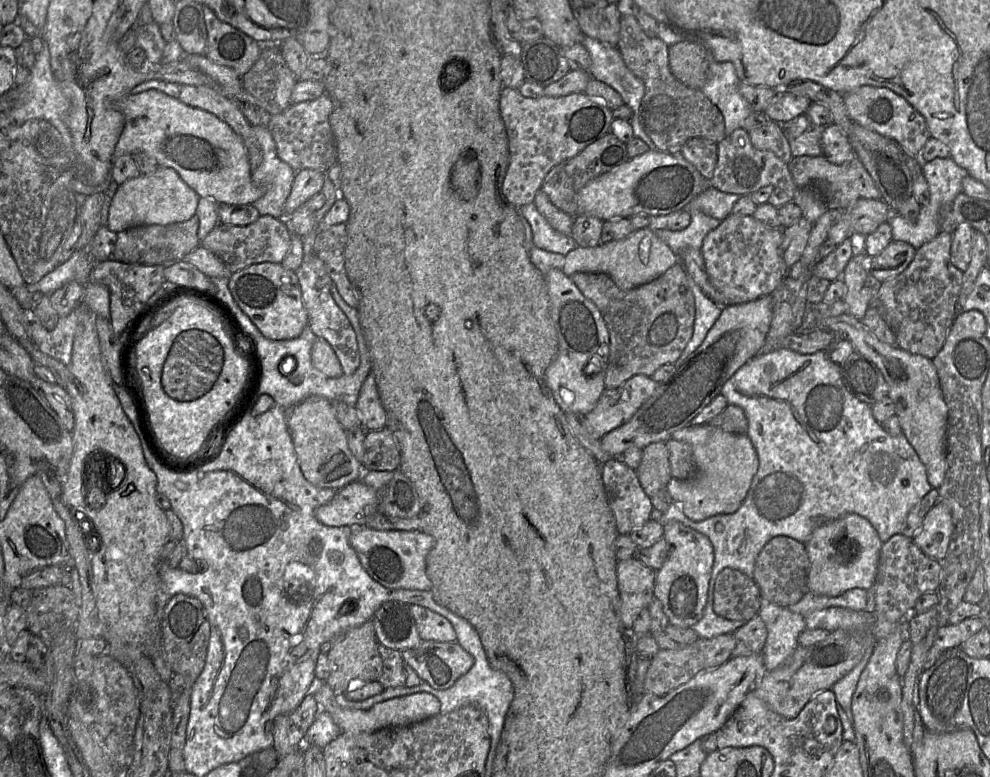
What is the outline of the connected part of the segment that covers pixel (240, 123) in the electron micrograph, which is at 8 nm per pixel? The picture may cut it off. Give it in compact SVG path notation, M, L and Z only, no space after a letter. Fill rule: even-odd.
M181 85L178 99L183 103L208 111L226 122L243 140L252 173L263 161L263 151L253 131L236 104L208 86Z

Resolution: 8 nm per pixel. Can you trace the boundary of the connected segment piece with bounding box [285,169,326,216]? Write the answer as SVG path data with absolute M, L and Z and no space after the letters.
M312 169L296 171L291 194L285 204L285 215L291 215L295 210L305 205L313 196L322 192L325 174Z

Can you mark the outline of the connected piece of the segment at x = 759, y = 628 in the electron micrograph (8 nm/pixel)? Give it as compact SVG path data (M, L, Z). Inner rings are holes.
M759 615L745 622L733 634L736 639L736 646L732 652L732 657L762 653L767 629Z

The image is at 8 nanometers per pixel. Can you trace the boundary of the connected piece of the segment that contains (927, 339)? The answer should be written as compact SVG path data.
M940 232L916 251L910 265L899 275L878 284L875 298L881 314L896 336L896 346L933 359L942 349L960 312L958 297L964 273L951 261L953 233Z

